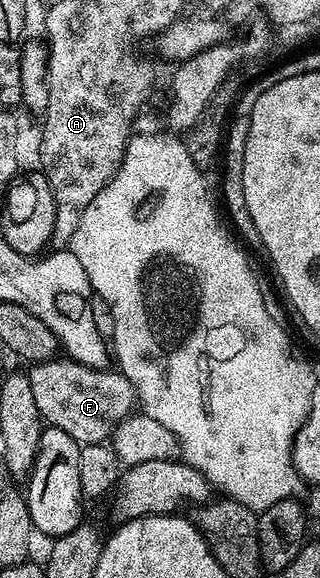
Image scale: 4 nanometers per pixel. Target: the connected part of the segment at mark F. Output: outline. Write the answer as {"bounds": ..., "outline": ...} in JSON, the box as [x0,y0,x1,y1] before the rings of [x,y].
{"bounds":[29,357,136,445],"outline":[[[55,357],[47,363],[35,363],[29,368],[32,393],[36,396],[36,409],[40,409],[43,420],[56,429],[64,429],[79,445],[106,443],[115,429],[136,411],[136,392],[128,377],[117,369],[89,367],[69,357]]]}

